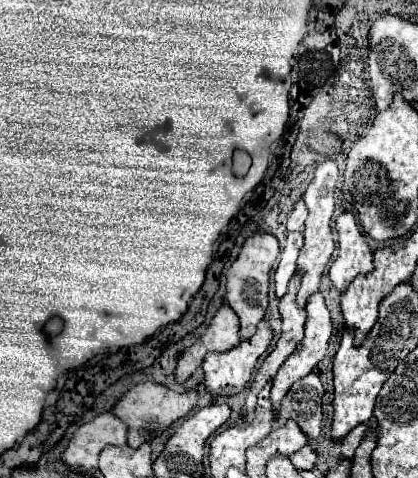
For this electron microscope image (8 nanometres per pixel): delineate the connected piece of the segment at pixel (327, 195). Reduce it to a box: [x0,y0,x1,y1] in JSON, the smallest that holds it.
[297,159,339,309]

